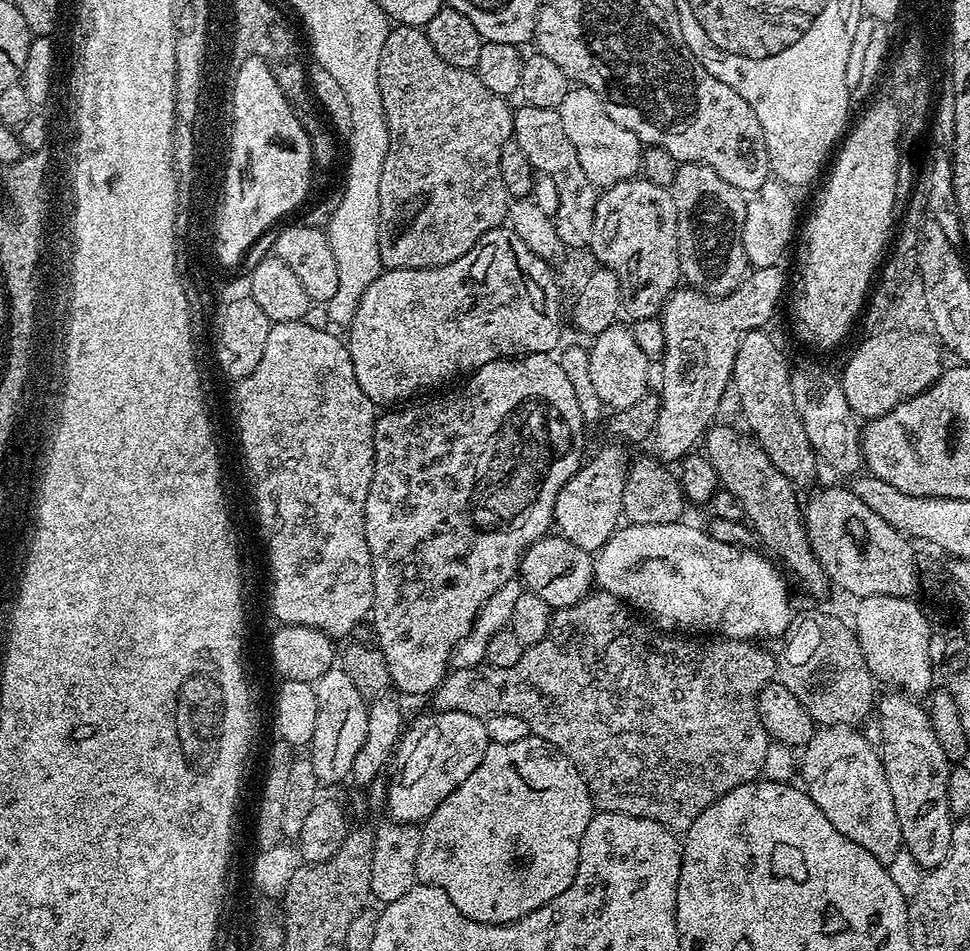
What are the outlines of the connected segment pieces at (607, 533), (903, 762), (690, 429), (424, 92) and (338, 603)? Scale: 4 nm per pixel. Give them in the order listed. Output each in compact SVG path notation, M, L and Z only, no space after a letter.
M616 444L606 445L593 460L591 457L581 464L554 502L554 524L559 535L593 554L611 538L624 516L624 479L628 476L630 460L624 457L621 445Z
M892 690L888 693L890 693L889 696L881 695L878 700L880 761L884 767L886 782L890 782L890 798L894 798L894 814L898 814L898 826L903 847L912 855L913 862L920 867L920 870L931 870L939 866L942 858L946 858L946 854L950 854L950 838L954 823L954 817L946 798L950 761L946 758L946 754L942 754L942 745L939 744L934 734L934 726L930 726L927 707L919 699L903 691Z
M779 263L753 269L728 296L711 297L693 288L678 288L665 301L660 315L664 340L664 352L660 357L662 378L658 387L660 406L650 436L651 453L661 463L676 464L683 461L715 421L718 406L731 383L733 366L743 336L750 330L765 329L778 310L788 280L784 267Z
M396 24L395 26L389 27L386 42L382 42L382 55L378 57L378 90L382 94L382 110L384 111L386 130L388 131L388 153L382 162L382 176L378 178L378 258L380 259L380 267L384 270L389 268L393 268L394 270L422 270L423 268L446 266L450 262L462 258L462 254L472 252L487 232L493 232L494 229L501 227L508 219L510 197L506 186L502 182L500 159L502 158L502 146L506 146L506 142L512 139L513 105L508 105L509 101L505 97L494 94L494 90L486 90L486 86L482 86L482 82L476 76L473 69L450 66L450 62L442 62L442 58L438 58L438 54L434 54L434 46L430 46L430 38L428 37L427 31L424 28L415 28L414 26L406 26L405 24Z
M303 320L278 322L272 325L270 335L266 337L266 347L262 349L262 362L246 374L246 378L235 381L232 392L232 412L236 415L236 432L240 435L240 448L244 451L244 464L248 467L248 476L252 479L252 492L256 495L256 520L260 523L260 532L268 543L268 576L272 579L272 593L268 600L272 603L272 612L280 619L281 625L293 624L306 626L324 632L333 638L348 636L360 623L369 619L374 602L374 582L372 581L372 563L370 546L366 546L366 494L370 494L370 482L374 478L374 430L376 429L377 405L362 394L358 378L354 378L354 362L350 362L348 345L340 340L328 328L314 329Z

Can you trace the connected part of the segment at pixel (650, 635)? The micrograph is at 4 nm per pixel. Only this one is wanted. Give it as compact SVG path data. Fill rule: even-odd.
M593 590L578 602L574 602L574 606L555 609L546 638L542 638L542 642L527 645L522 658L518 658L514 666L495 668L494 665L485 662L477 664L475 668L452 668L435 692L431 693L430 701L432 700L433 704L431 707L438 712L457 712L481 718L498 714L514 714L514 718L522 718L522 722L526 722L531 735L553 744L579 770L588 787L588 793L592 795L593 805L599 811L621 812L638 818L646 818L666 826L672 832L683 834L692 825L694 818L698 818L698 814L702 814L706 806L722 798L722 794L761 779L770 737L762 726L762 718L756 709L756 698L769 682L777 679L778 660L766 649L759 648L759 643L751 640L735 640L729 636L704 638L708 640L683 640L680 636L683 635L669 634L645 622L629 605L619 600L614 594L603 590Z

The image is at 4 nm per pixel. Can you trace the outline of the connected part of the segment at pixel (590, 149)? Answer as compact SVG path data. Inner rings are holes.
M569 87L566 98L562 98L559 106L562 127L574 150L578 150L578 163L582 166L586 178L594 182L597 190L614 186L623 180L633 179L642 168L642 145L638 137L630 134L626 126L618 126L610 114L606 114L606 106L598 94L589 88Z

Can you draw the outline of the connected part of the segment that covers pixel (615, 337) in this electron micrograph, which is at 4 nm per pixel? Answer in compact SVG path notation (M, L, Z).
M617 322L606 326L602 334L591 341L588 348L590 381L594 382L595 393L601 402L612 410L623 410L634 406L638 398L649 391L648 364L650 358L642 354L642 346L634 338L631 327L626 323Z

